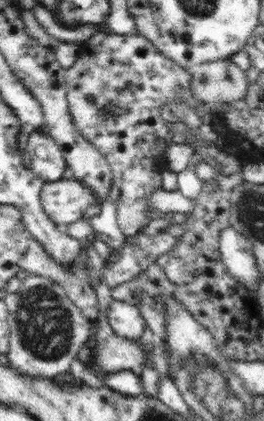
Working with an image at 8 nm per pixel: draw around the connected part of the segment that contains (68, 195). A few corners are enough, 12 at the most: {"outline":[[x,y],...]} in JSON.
{"outline":[[74,177],[44,182],[39,197],[63,229],[91,205],[95,191]]}

